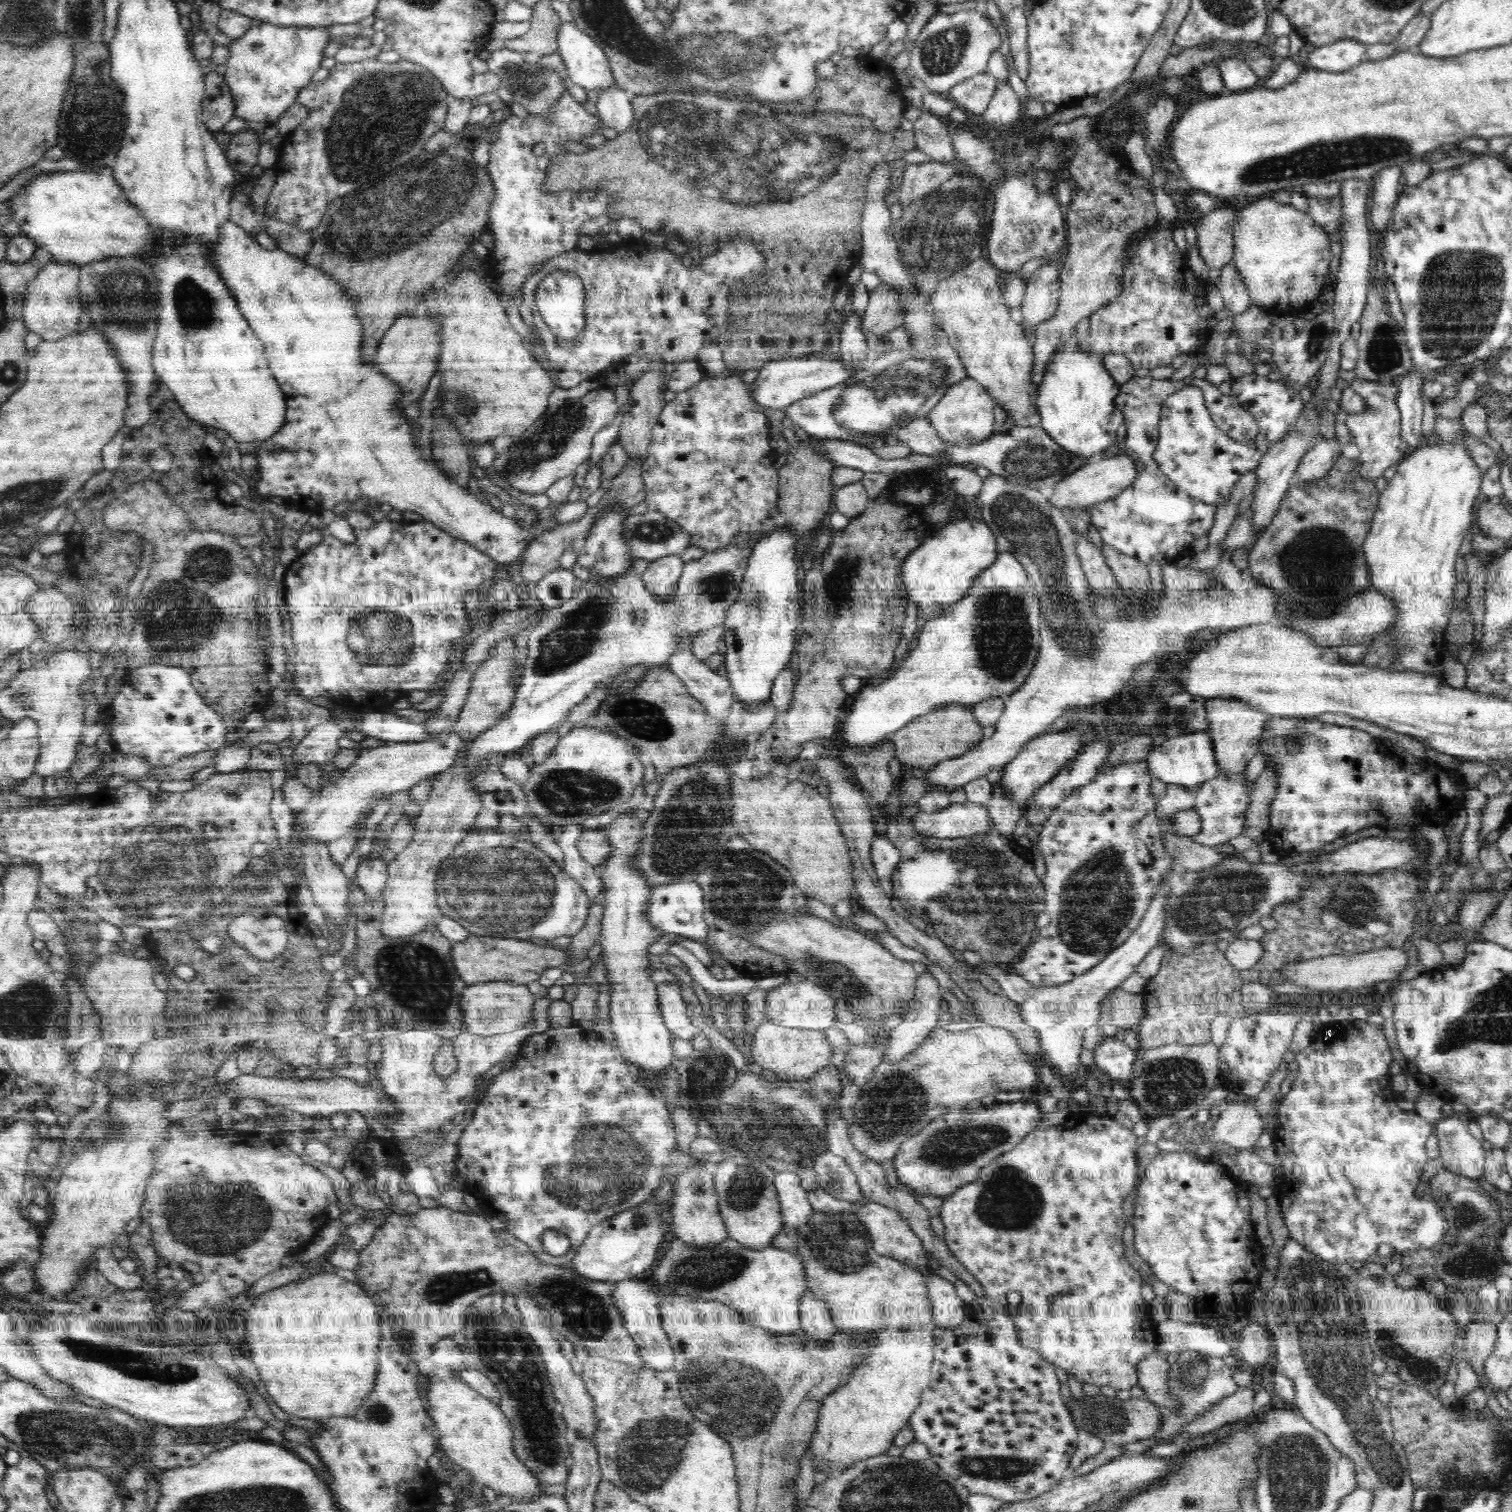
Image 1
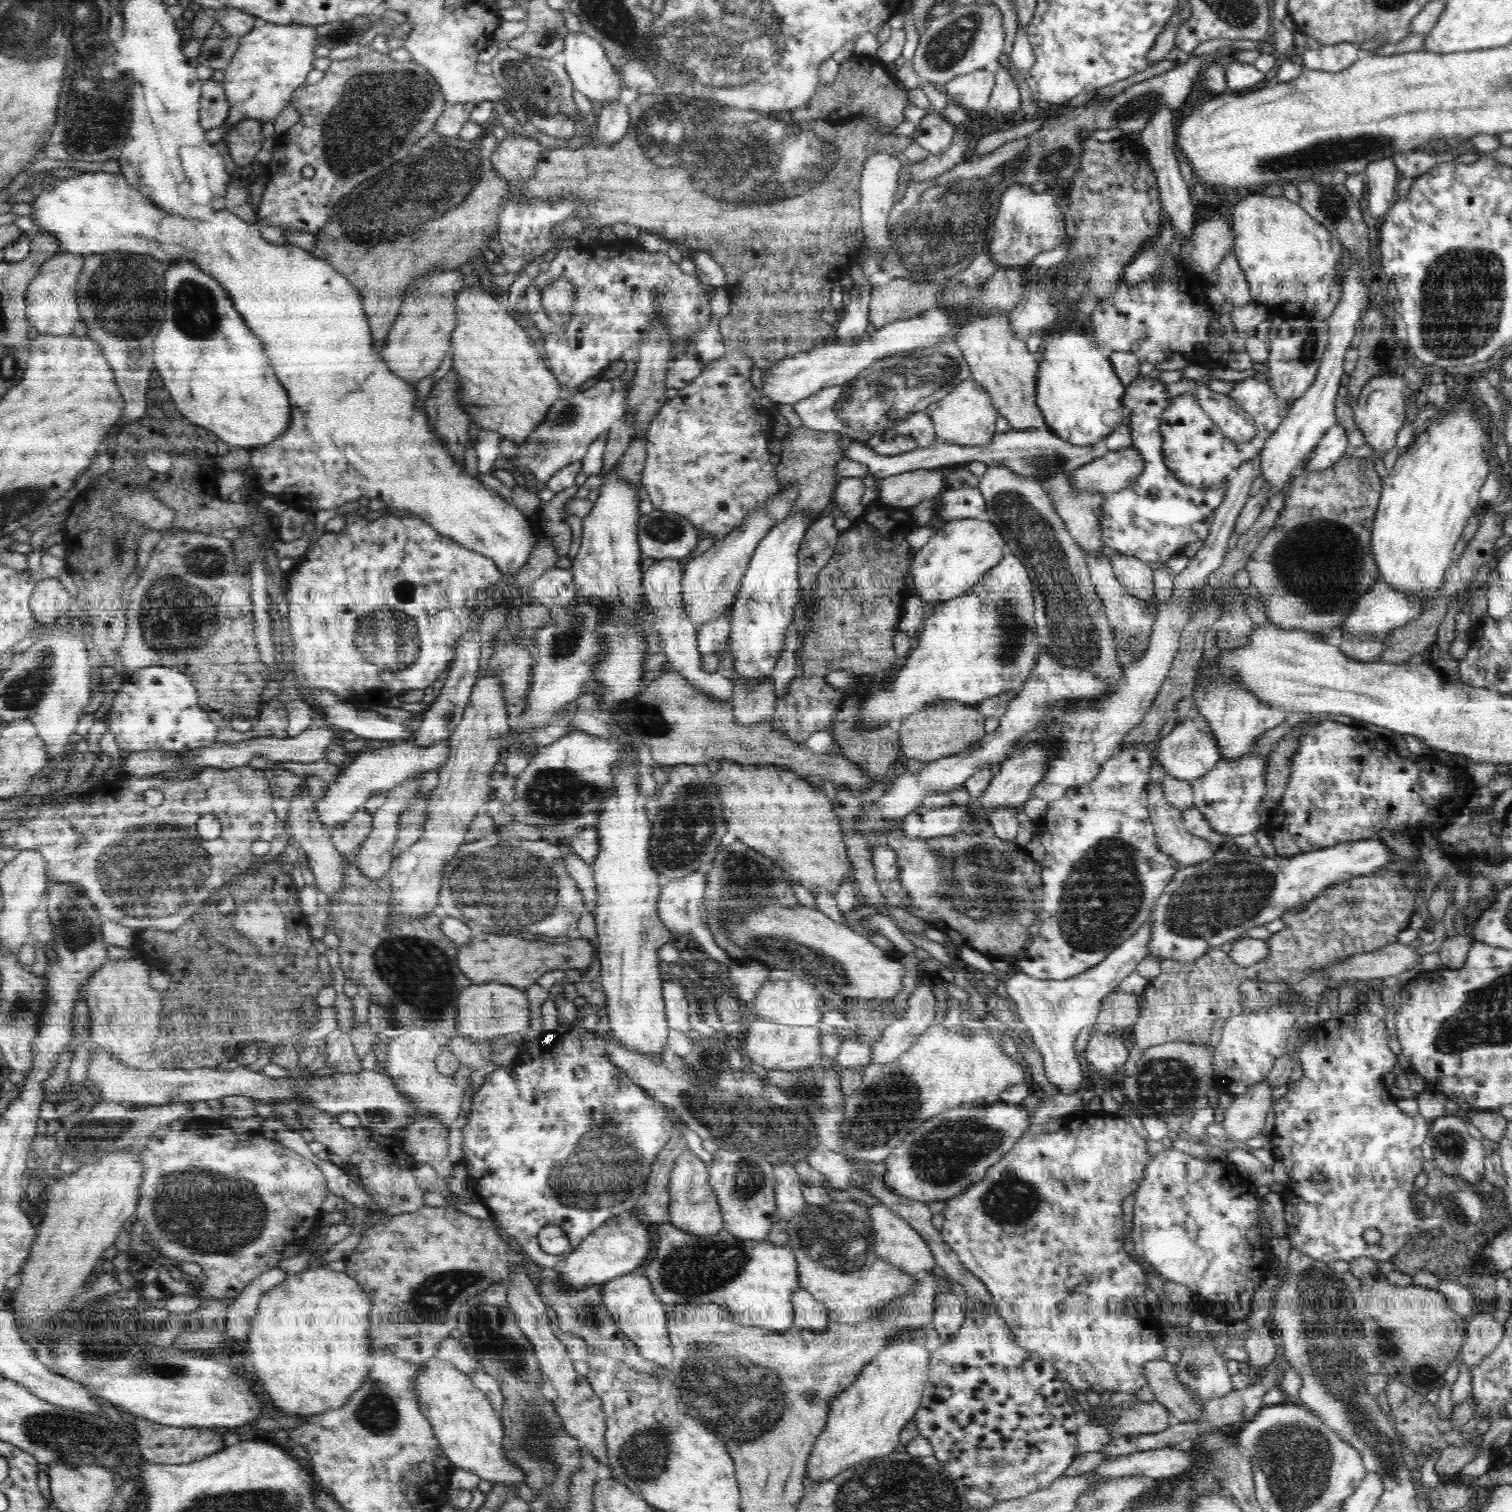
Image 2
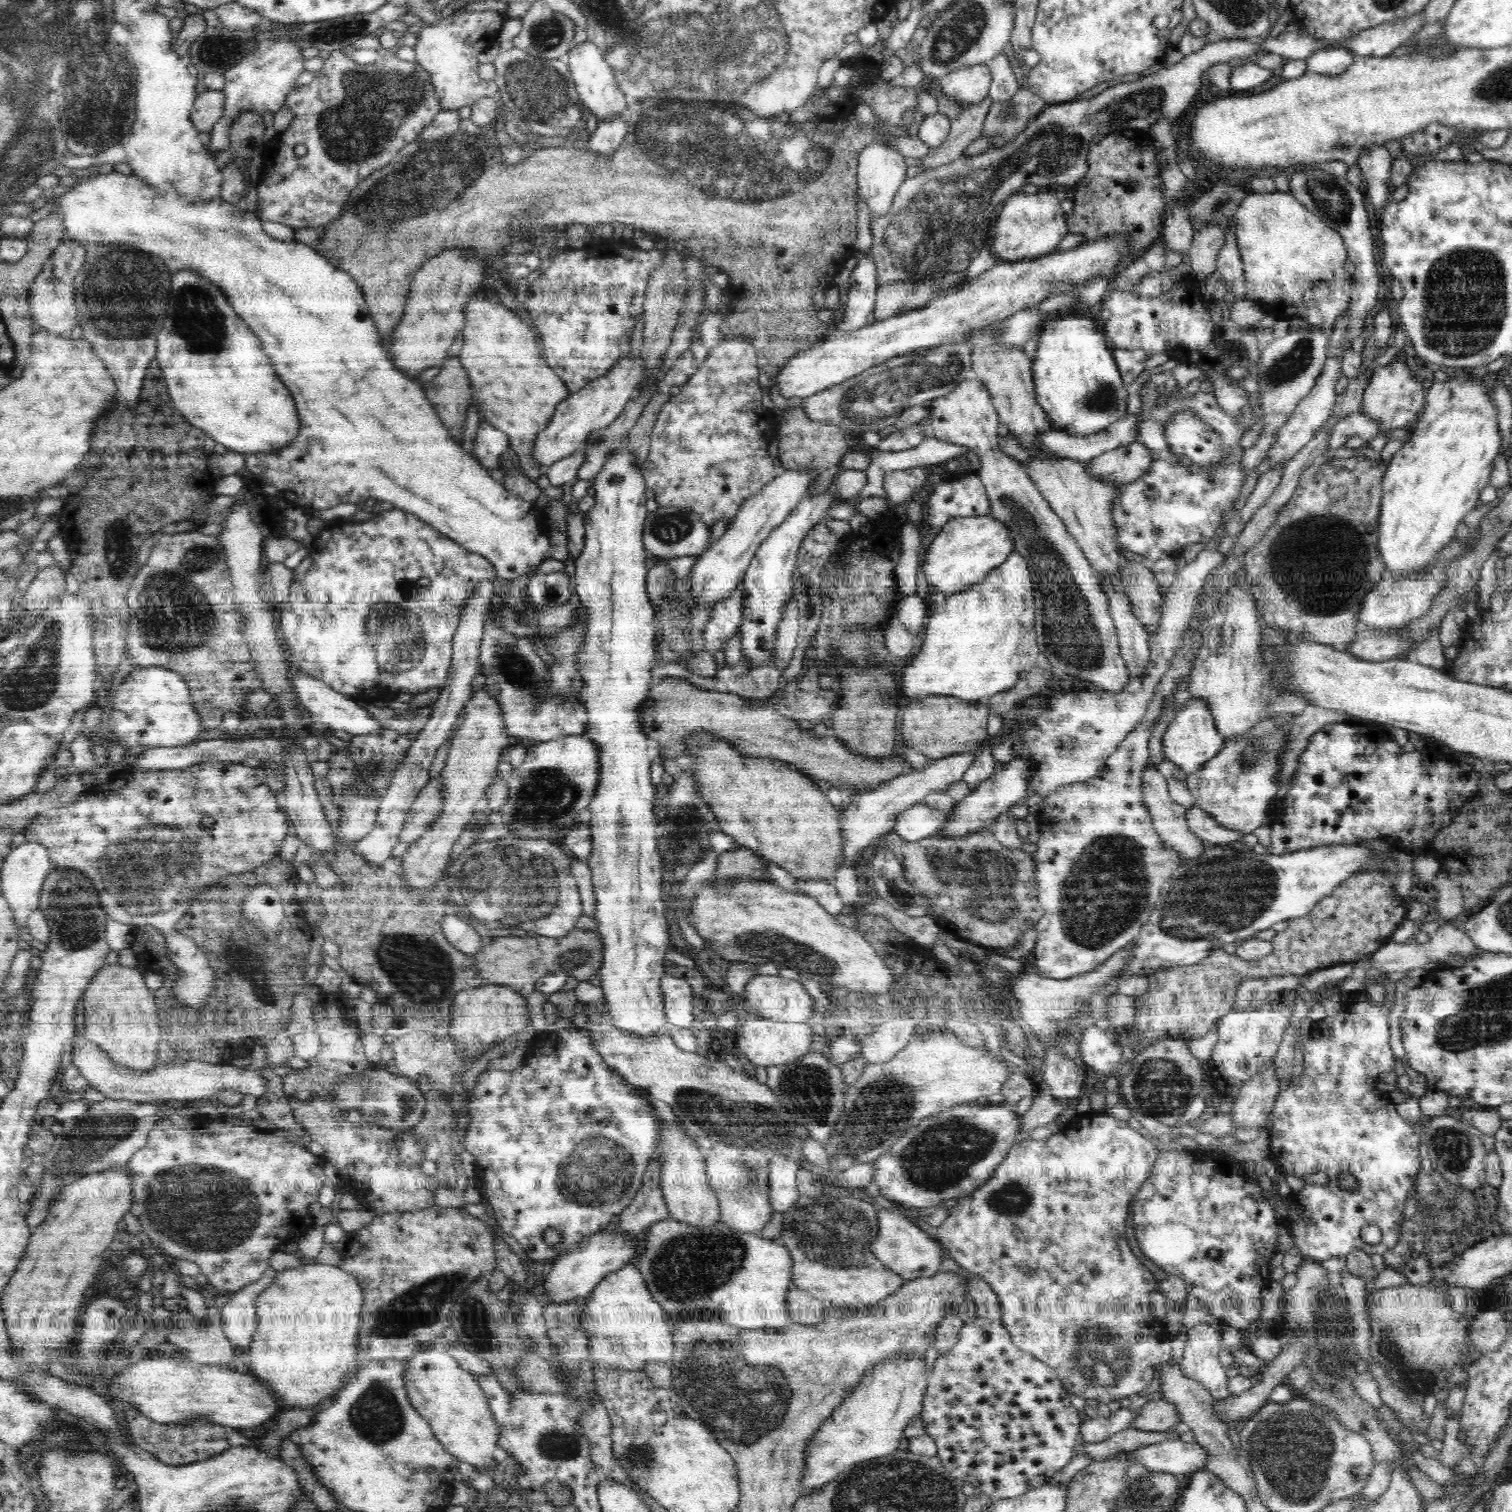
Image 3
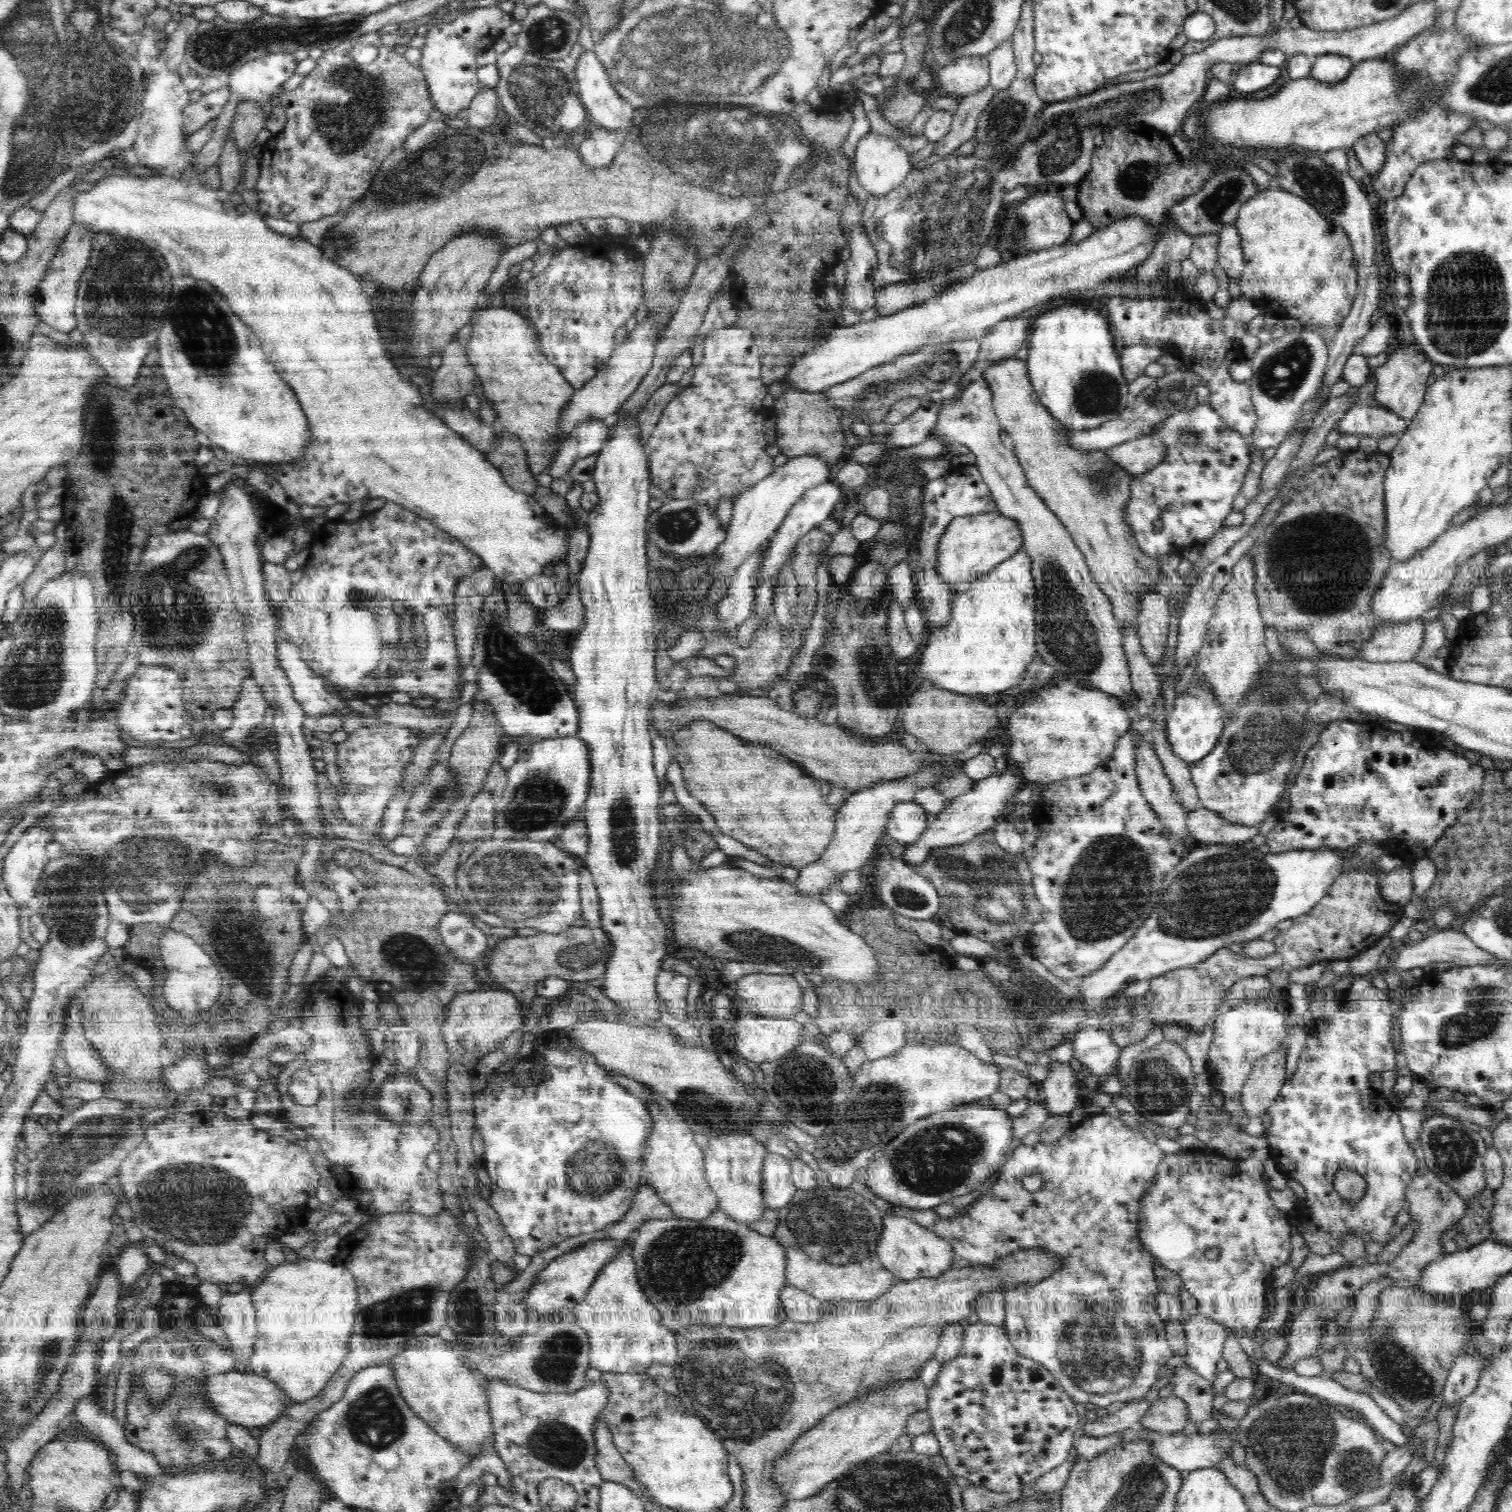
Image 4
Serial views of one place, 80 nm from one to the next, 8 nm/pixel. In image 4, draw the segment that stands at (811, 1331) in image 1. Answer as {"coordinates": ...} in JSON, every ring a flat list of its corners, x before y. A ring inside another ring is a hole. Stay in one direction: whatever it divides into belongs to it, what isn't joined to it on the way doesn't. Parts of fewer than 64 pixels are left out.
{"coordinates":[[790,1284,780,1290,780,1301,790,1321,806,1324,816,1322,822,1316,824,1302]]}

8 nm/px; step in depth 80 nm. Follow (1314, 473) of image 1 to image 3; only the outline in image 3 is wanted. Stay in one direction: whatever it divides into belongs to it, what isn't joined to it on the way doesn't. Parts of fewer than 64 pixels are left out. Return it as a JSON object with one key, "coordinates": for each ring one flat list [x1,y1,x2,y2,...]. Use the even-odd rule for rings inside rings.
{"coordinates":[[1361,411,1353,412,1332,428,1328,451,1344,448,1351,437,1357,436,1368,442,1378,434,1380,434,1380,424,1374,423,1370,417,1364,417]]}

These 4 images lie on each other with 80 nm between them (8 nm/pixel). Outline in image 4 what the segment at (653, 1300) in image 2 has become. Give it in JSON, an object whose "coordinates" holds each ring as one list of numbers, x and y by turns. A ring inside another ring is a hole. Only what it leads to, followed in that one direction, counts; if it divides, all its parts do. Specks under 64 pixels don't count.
{"coordinates":[[630,1247,620,1250,596,1276,589,1291,574,1306,576,1323,589,1336,592,1368,609,1373,644,1373,654,1363,676,1366,675,1332,662,1324,656,1305,644,1296,636,1277,636,1261]]}

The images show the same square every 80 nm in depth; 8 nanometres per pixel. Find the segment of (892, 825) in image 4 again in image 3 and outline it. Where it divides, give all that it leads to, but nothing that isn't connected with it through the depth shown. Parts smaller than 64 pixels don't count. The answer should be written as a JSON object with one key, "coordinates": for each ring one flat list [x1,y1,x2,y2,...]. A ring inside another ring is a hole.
{"coordinates":[[918,803,898,814,893,832,908,842,919,841,942,832,946,820,947,811,932,809,924,803]]}

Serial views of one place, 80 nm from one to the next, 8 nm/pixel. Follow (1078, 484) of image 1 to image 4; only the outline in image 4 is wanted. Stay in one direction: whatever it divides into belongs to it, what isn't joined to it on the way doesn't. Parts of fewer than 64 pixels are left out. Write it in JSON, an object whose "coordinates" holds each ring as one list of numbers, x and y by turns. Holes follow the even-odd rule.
{"coordinates":[[1158,431,1108,449,1112,465,1134,477,1149,472,1167,456,1164,442,1158,439]]}

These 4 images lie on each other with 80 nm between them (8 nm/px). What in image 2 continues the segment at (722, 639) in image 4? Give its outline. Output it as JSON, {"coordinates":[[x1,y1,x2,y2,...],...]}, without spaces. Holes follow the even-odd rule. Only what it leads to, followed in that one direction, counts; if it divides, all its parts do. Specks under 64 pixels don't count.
{"coordinates":[[735,671,729,674,728,679,732,681,732,714,736,724,754,726,764,720,773,720,778,699,774,694,770,676,754,688]]}

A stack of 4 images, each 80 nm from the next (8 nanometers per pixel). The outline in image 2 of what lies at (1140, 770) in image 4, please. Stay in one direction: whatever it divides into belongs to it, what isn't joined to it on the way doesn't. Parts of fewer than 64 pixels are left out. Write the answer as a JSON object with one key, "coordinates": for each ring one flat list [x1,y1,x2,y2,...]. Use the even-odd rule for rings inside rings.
{"coordinates":[[1152,782,1148,784,1148,809,1158,846,1173,856,1181,867,1206,862,1214,856,1214,845,1185,829,1181,810,1166,802,1161,786]]}

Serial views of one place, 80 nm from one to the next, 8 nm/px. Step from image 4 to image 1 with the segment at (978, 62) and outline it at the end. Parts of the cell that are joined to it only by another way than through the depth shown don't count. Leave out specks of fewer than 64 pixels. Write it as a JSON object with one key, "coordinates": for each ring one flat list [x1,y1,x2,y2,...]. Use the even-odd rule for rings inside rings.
{"coordinates":[[983,71,954,86,948,92,948,98,964,111,982,114,988,108,998,86,998,80,988,71]]}

